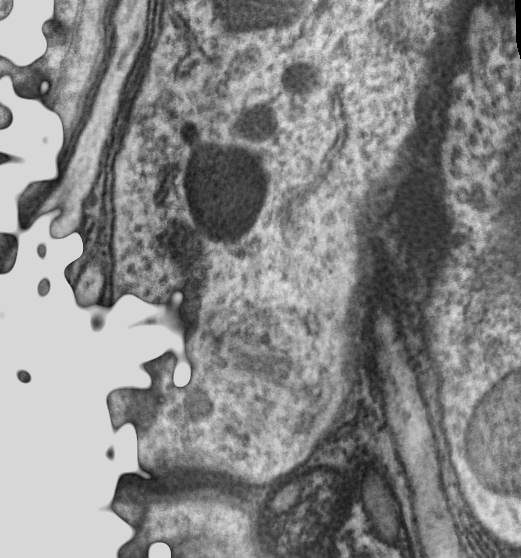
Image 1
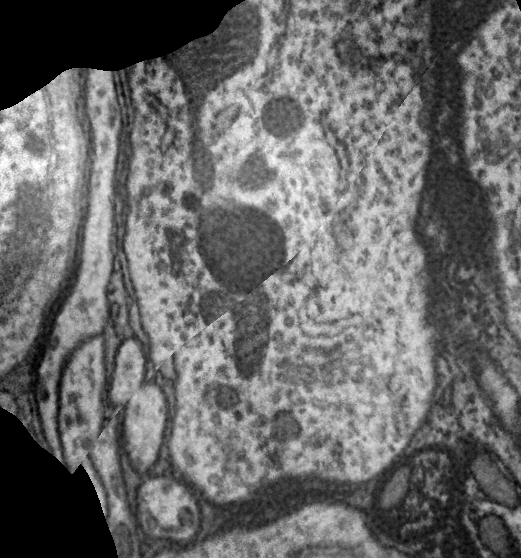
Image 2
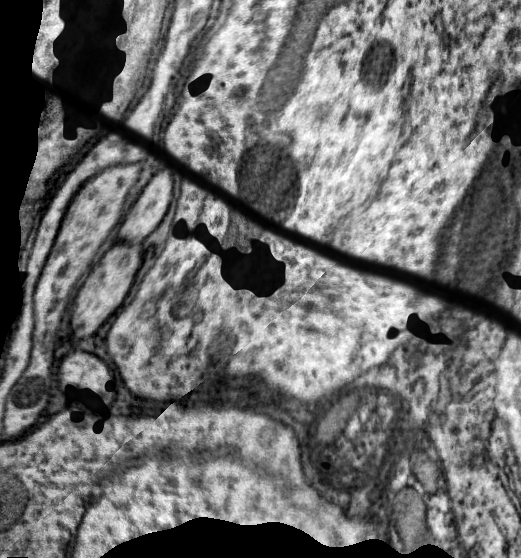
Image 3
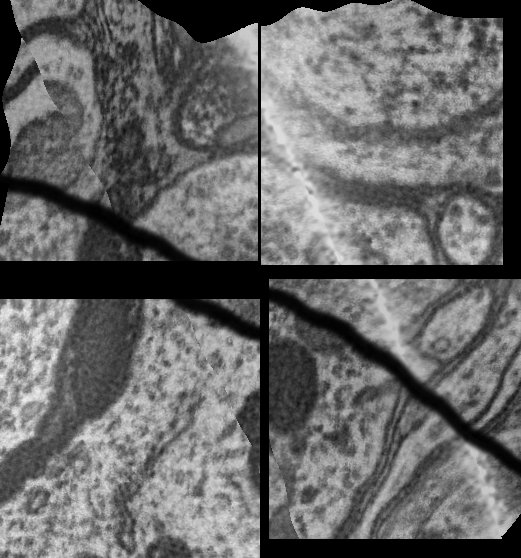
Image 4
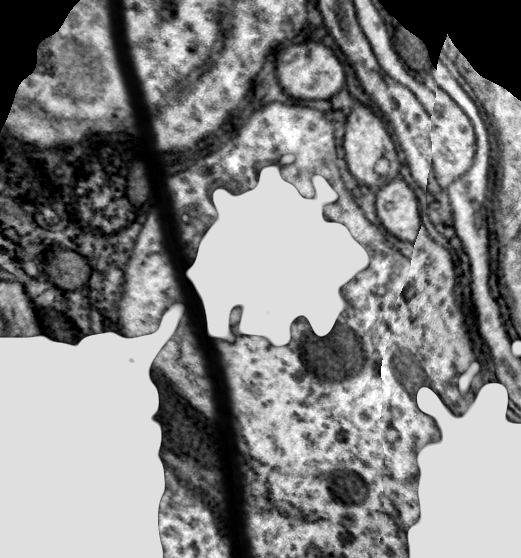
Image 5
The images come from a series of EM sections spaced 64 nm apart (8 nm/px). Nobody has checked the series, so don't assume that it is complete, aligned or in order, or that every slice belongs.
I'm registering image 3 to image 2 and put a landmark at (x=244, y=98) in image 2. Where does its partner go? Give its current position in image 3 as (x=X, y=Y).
(x=358, y=28)

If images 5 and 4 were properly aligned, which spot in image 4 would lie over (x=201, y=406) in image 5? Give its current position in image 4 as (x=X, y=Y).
(x=128, y=348)

